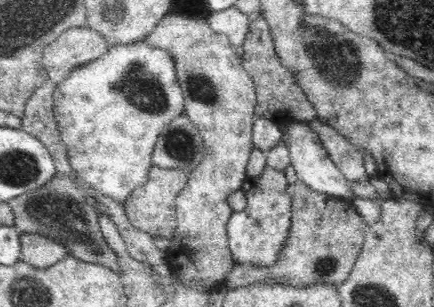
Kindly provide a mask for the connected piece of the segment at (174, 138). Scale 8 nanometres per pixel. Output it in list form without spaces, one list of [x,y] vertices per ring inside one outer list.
[[[187,114],[163,128],[151,156],[153,166],[193,171],[204,158],[202,135]]]

